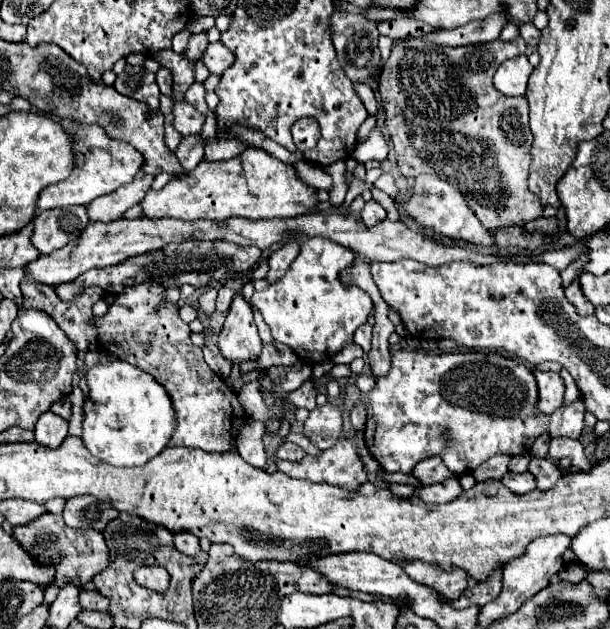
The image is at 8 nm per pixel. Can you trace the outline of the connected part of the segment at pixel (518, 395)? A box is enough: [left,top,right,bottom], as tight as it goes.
[345,350,585,474]

